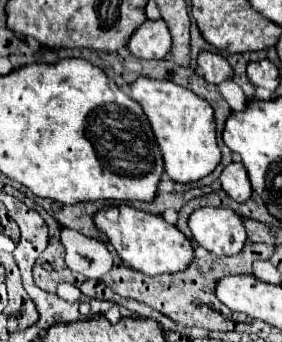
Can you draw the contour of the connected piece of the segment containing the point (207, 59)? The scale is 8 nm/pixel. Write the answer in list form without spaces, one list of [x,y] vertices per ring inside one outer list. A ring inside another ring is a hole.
[[[203,51],[197,59],[197,65],[203,73],[203,79],[213,83],[213,85],[219,85],[227,79],[233,77],[233,67],[229,65],[229,61],[219,55],[219,53],[209,53],[209,51]]]

